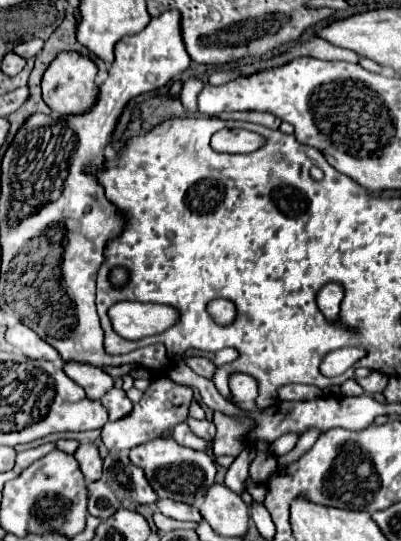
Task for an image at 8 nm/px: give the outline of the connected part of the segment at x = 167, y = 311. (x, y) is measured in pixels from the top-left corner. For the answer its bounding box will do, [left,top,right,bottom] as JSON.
[107,301,179,341]

